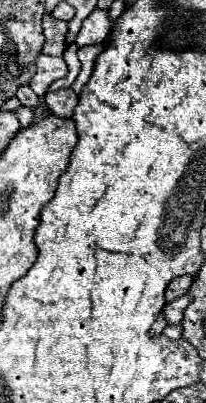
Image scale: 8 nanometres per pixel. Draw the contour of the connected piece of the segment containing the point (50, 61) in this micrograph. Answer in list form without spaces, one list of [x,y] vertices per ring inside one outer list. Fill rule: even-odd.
[[[40,54],[36,58],[36,74],[30,80],[30,88],[42,98],[48,92],[48,86],[58,78],[64,78],[66,74],[68,74],[68,66],[62,56]]]

